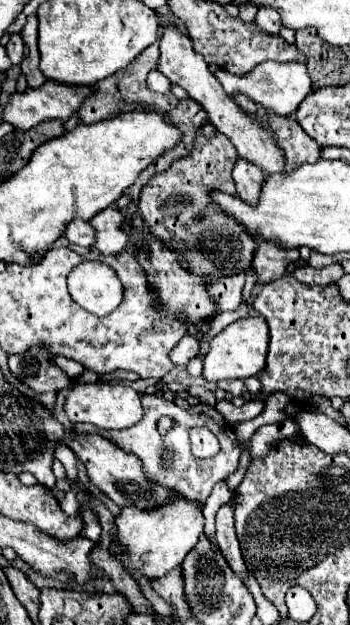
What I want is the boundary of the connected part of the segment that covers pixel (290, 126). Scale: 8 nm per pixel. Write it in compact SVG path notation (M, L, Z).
M259 106L259 112L265 112L265 118L285 152L289 168L299 168L305 162L317 162L321 158L321 146L299 126L295 116L279 116L263 106Z

